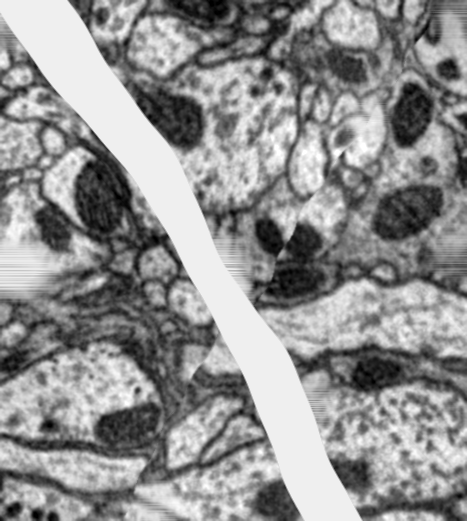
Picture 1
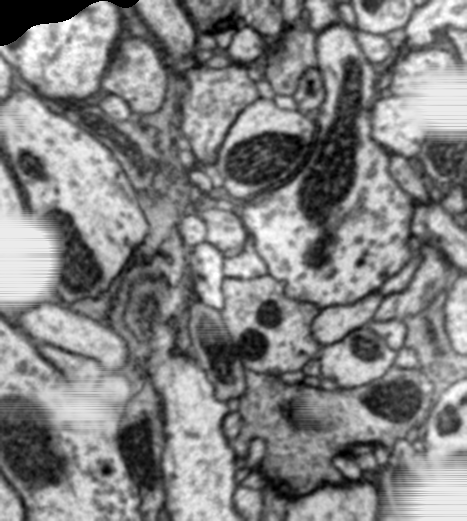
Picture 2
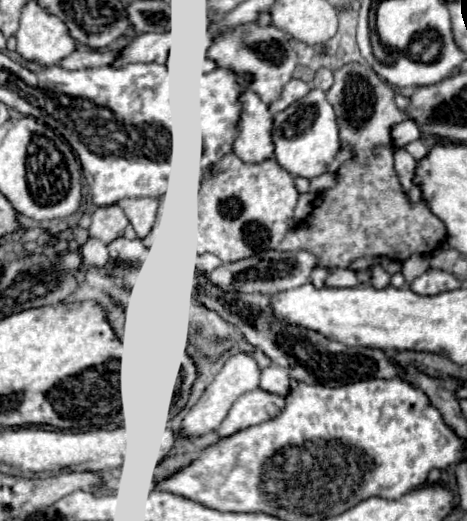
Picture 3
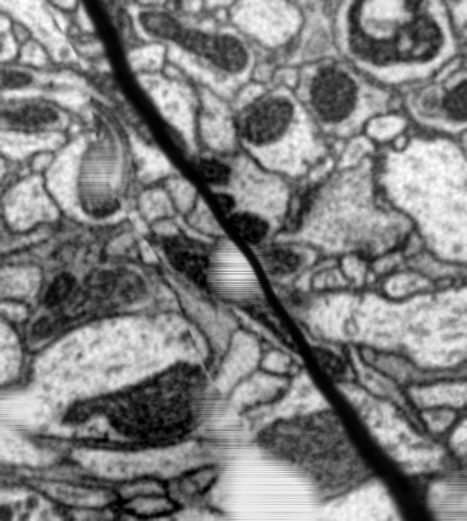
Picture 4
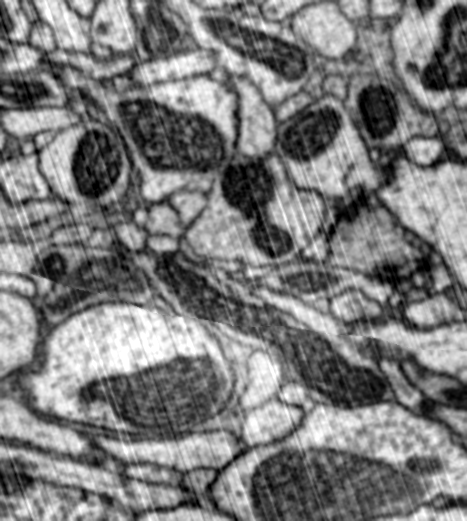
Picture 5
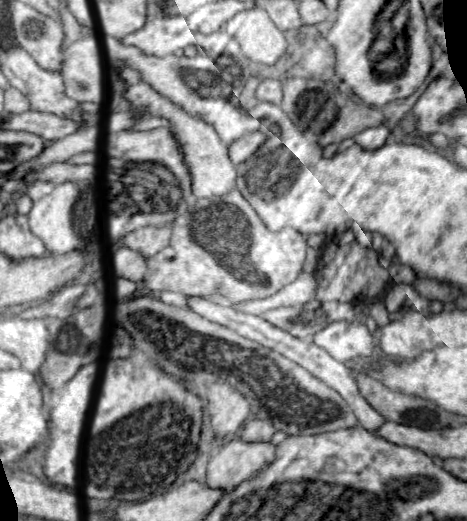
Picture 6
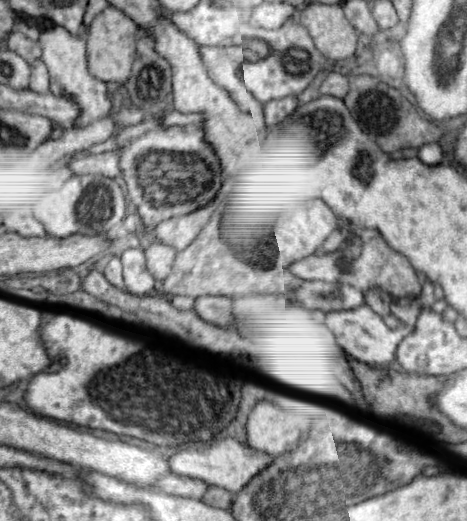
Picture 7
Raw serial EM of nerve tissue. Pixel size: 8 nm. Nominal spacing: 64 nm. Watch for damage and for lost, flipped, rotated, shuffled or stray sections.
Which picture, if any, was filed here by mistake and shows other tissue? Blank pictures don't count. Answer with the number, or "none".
none

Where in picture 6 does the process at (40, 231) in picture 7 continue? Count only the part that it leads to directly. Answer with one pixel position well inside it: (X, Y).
(12, 236)

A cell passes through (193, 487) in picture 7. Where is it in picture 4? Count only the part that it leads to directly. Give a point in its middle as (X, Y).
(130, 489)

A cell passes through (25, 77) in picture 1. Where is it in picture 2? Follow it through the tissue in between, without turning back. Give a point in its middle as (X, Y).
(375, 49)

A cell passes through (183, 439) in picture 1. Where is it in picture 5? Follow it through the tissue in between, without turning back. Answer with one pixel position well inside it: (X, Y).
(266, 375)

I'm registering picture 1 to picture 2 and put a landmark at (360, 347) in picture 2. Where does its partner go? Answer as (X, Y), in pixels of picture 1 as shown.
(338, 141)

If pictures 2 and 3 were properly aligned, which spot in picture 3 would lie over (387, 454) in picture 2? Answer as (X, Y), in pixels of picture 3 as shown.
(407, 128)

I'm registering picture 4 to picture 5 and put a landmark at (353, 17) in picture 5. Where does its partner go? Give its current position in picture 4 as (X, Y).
(296, 0)

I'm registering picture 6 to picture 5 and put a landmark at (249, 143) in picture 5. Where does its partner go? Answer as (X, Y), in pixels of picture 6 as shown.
(213, 187)

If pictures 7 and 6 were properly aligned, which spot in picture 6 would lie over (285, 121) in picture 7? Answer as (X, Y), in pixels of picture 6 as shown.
(247, 157)

